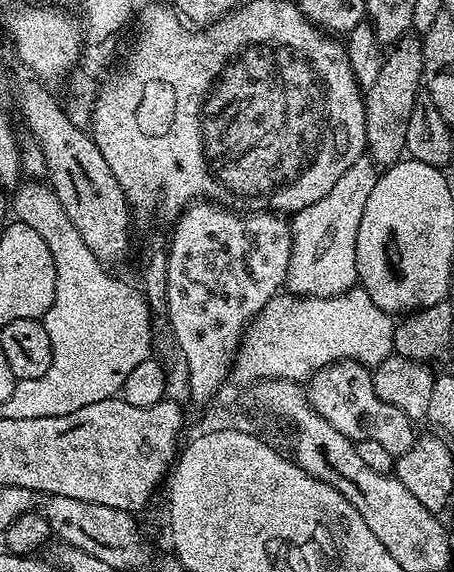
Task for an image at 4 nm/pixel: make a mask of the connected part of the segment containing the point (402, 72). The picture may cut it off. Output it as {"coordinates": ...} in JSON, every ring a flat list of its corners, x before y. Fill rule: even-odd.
{"coordinates":[[417,34,404,36,385,52,382,68,372,89,364,92,366,101,366,149,369,158,385,169,403,158,408,137,408,121,412,118,412,105,416,105,423,90,424,53,422,40]]}

